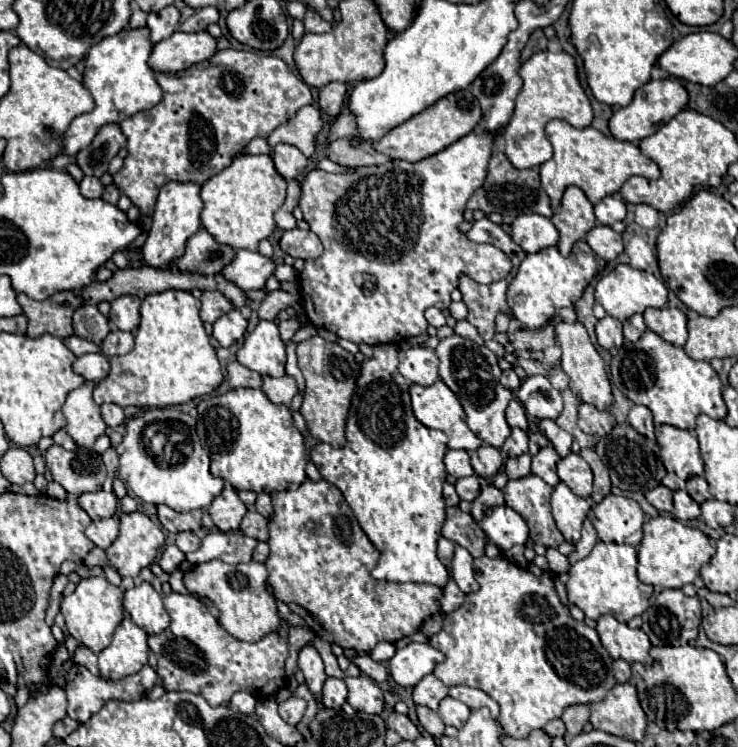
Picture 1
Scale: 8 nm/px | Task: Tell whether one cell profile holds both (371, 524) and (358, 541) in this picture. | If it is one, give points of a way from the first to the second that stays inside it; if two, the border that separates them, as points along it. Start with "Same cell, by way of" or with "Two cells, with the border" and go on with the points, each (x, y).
Two cells, with the border (343, 497), (353, 510), (365, 535), (369, 537), (371, 543), (379, 550), (380, 559), (372, 572), (374, 578)

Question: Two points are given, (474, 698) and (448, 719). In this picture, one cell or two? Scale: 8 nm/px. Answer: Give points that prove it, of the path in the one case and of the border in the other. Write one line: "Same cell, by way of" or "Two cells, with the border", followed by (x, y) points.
Two cells, with the border (448, 696), (462, 701), (472, 712)

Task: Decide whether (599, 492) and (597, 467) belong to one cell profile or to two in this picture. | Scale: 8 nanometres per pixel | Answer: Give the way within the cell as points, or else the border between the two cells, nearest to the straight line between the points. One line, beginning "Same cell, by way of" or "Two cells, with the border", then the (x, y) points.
Same cell, by way of (601, 480)

